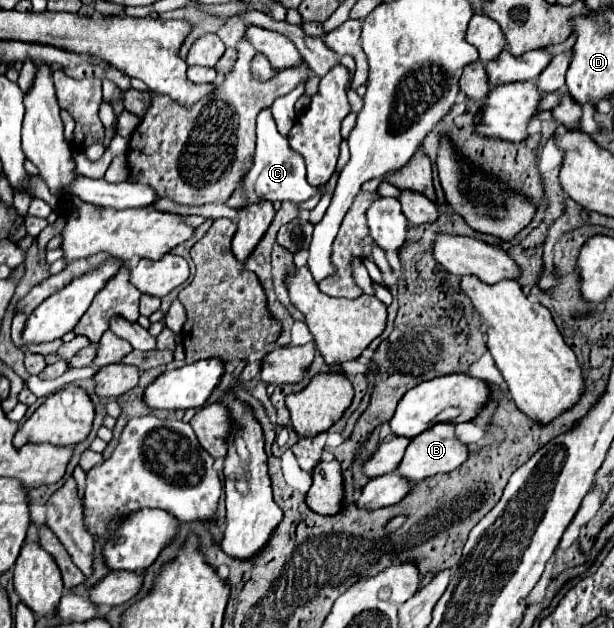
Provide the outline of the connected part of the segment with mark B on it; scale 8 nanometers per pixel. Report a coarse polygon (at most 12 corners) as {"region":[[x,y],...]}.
{"region":[[452,423],[410,439],[396,471],[410,483],[468,457]]}

